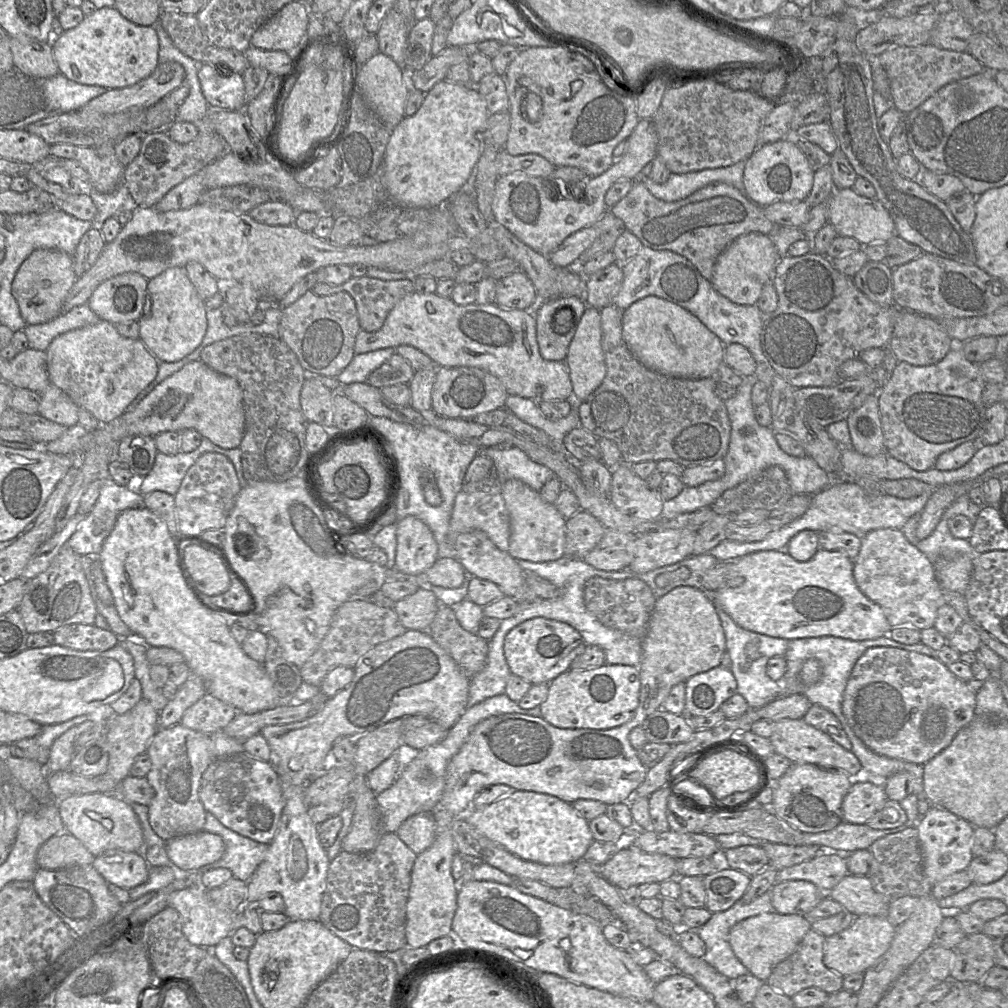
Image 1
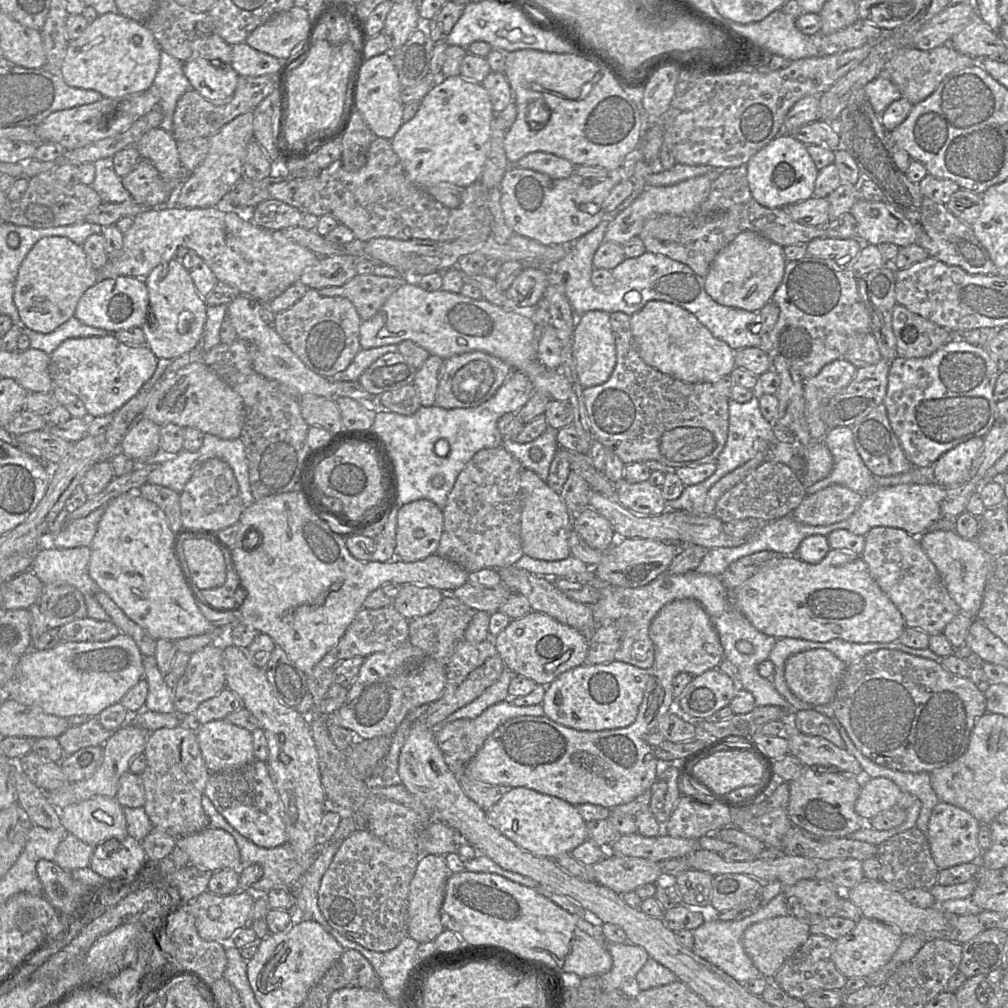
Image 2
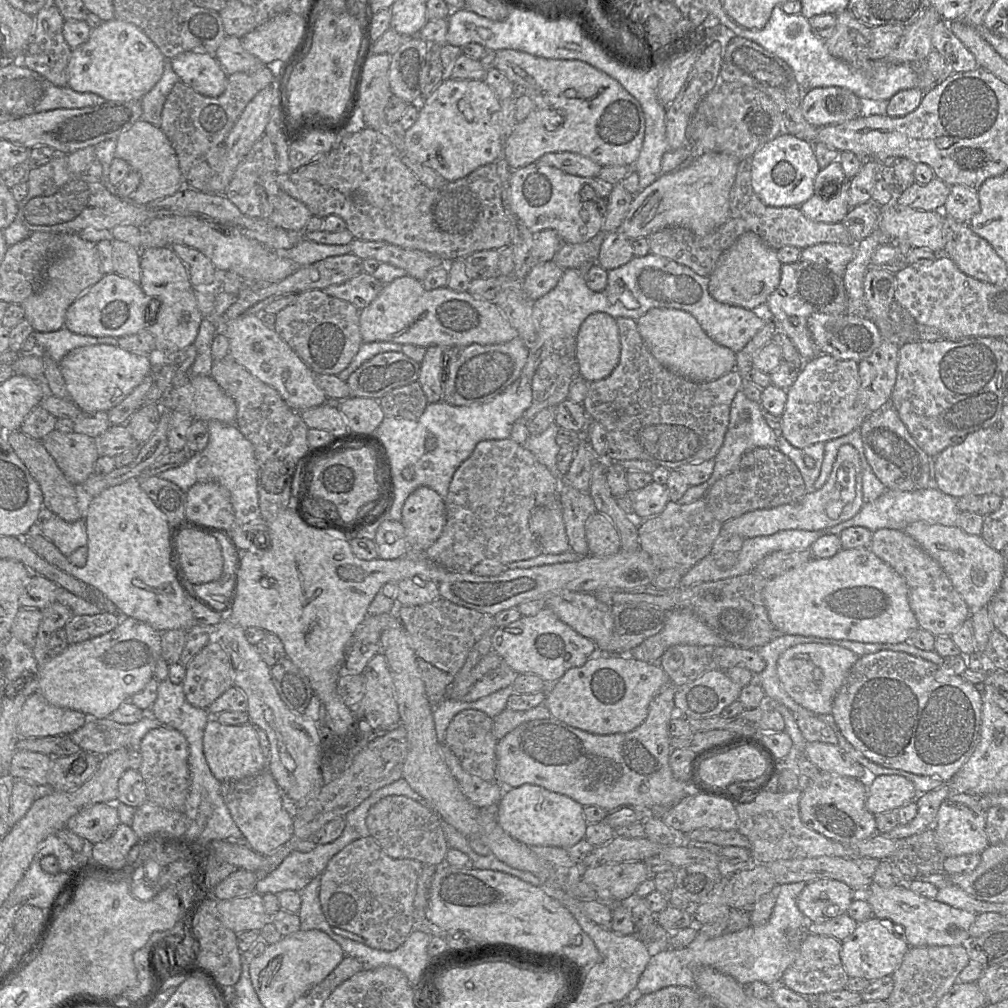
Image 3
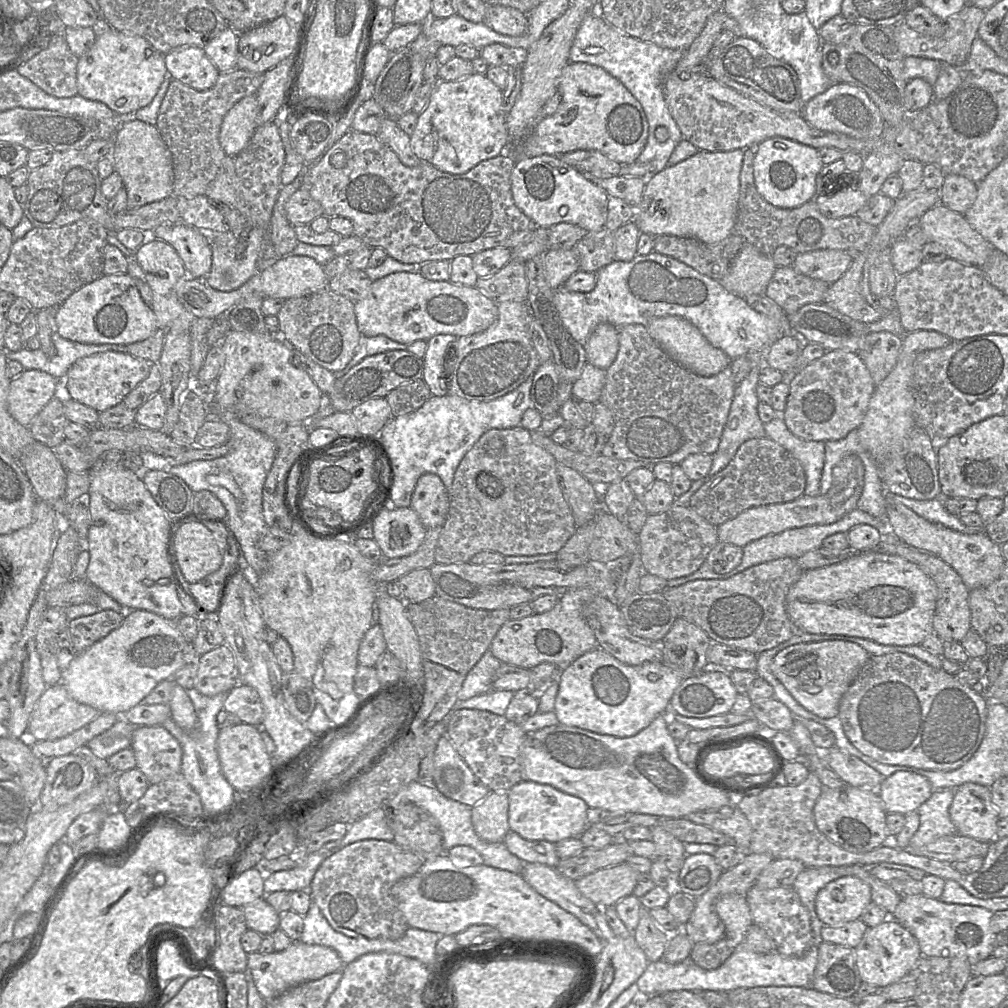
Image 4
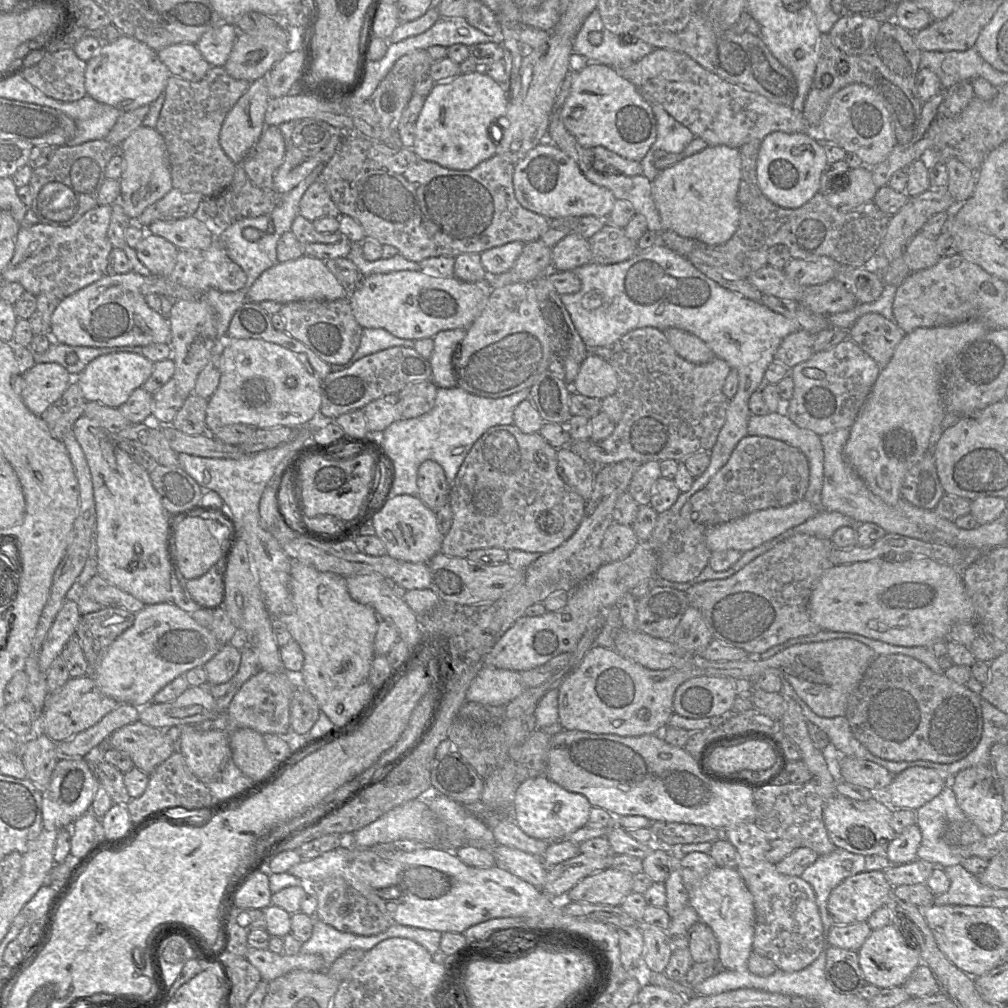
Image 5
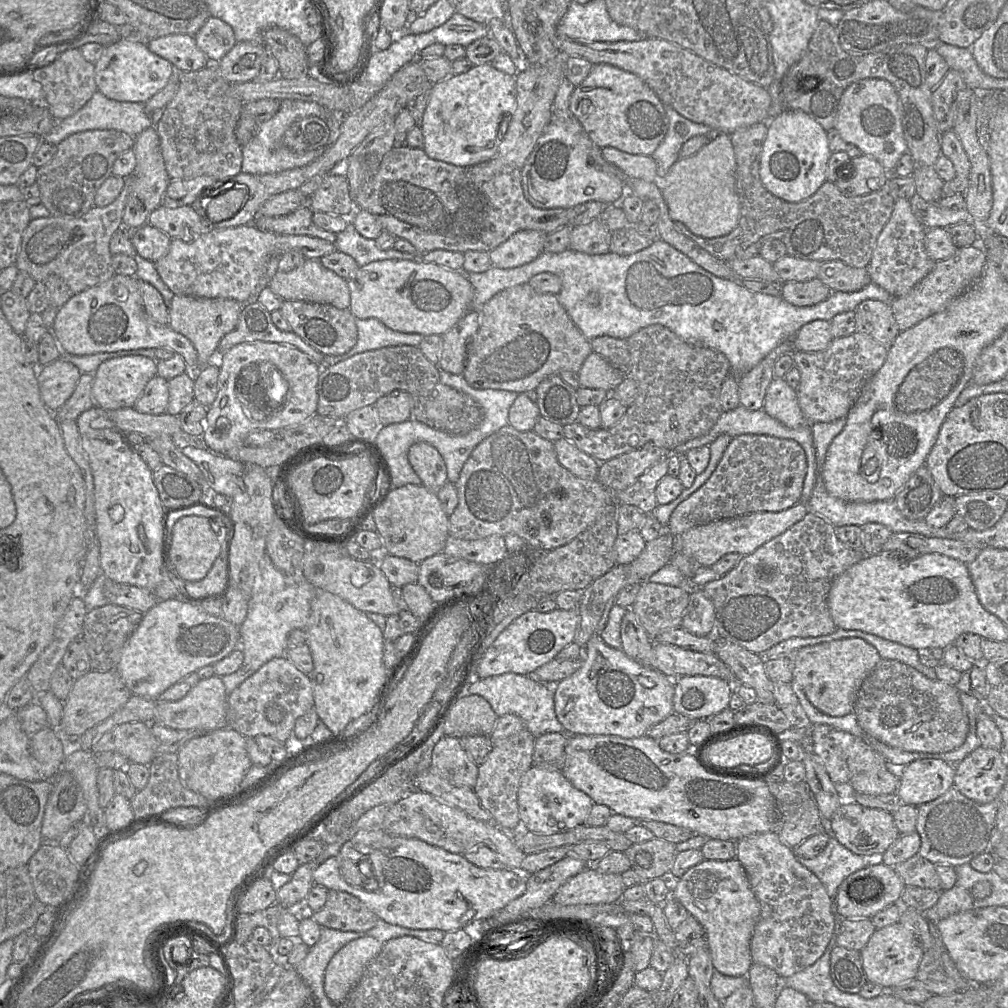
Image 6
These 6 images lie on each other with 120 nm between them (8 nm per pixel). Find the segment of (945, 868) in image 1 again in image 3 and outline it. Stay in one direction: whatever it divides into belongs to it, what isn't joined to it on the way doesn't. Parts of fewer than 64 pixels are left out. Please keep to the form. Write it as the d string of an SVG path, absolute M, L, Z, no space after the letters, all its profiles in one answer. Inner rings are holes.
M951 793L942 802L932 828L938 848L945 858L981 854L990 845L985 832L986 810L978 797L964 793Z

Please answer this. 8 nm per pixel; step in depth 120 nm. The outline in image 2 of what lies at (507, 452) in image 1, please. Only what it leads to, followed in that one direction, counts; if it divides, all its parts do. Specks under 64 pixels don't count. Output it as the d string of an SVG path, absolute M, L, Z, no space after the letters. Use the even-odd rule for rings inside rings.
M550 427L532 442L520 444L513 439L505 439L502 447L513 455L524 469L535 472L545 482L553 458L560 449L557 430Z

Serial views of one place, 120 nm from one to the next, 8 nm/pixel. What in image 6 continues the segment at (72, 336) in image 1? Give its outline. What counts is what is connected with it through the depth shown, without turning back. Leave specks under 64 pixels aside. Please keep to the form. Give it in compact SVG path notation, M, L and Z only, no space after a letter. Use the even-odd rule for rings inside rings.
M125 356L104 361L93 373L92 400L105 410L133 408L147 383L157 375L157 360L145 356Z

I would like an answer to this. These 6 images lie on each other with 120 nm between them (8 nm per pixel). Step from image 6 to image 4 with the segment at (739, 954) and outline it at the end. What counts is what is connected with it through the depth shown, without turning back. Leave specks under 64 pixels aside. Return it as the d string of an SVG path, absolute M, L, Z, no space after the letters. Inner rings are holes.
M727 894L716 902L716 912L725 926L725 936L738 945L744 942L746 933L753 924L746 896Z

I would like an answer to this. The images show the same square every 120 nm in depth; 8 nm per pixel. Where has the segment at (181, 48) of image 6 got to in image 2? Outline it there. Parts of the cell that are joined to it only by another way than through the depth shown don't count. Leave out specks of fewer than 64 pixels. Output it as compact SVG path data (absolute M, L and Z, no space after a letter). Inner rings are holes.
M190 59L184 62L183 72L193 89L215 104L226 103L232 98L239 77L230 65L222 64L218 59Z

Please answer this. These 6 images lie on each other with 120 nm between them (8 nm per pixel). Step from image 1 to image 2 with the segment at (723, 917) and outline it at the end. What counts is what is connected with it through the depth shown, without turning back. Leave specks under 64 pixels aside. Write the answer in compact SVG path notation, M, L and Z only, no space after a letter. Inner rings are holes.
M784 892L778 894L766 906L759 907L759 909L751 916L739 921L721 921L715 916L709 914L707 920L695 930L693 930L694 946L692 951L702 959L720 968L739 983L743 983L752 979L762 978L763 975L752 963L743 948L743 933L749 926L755 923L786 915L789 915L789 911L787 908Z

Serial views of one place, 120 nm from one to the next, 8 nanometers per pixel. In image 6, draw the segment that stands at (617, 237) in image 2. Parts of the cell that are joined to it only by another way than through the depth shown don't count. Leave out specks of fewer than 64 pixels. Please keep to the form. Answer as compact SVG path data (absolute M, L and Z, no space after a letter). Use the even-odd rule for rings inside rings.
M720 133L698 152L687 158L679 158L668 173L659 179L663 198L674 222L683 223L692 233L704 238L717 238L729 234L739 221L739 197L736 192L736 158L730 135Z

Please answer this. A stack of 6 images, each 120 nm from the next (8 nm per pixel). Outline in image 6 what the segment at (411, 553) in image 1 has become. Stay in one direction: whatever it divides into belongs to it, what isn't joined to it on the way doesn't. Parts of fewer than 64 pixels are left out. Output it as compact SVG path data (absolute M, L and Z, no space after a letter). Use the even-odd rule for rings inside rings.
M416 442L408 450L408 460L422 485L437 492L447 481L447 468L439 451L429 443Z

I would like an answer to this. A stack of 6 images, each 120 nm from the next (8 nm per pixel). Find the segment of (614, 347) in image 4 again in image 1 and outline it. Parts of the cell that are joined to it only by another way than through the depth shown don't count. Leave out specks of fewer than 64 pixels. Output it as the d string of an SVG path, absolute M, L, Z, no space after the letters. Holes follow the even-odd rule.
M587 307L578 323L565 359L573 388L572 402L582 402L585 400L601 385L606 376L606 364L601 337L600 309Z

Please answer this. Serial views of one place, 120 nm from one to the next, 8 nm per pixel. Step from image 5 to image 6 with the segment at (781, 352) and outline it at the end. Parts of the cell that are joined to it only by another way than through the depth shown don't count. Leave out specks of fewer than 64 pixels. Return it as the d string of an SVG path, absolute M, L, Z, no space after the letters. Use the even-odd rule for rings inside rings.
M815 320L801 327L792 339L792 346L795 351L818 352L828 348L833 340L831 322Z

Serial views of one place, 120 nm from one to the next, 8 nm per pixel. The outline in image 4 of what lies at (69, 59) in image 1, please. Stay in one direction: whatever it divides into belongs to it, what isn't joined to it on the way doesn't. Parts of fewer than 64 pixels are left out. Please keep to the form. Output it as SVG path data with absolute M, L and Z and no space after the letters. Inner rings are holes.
M111 30L97 36L94 44L78 59L76 78L78 94L106 104L117 114L134 114L150 104L167 73L165 55L141 36Z

